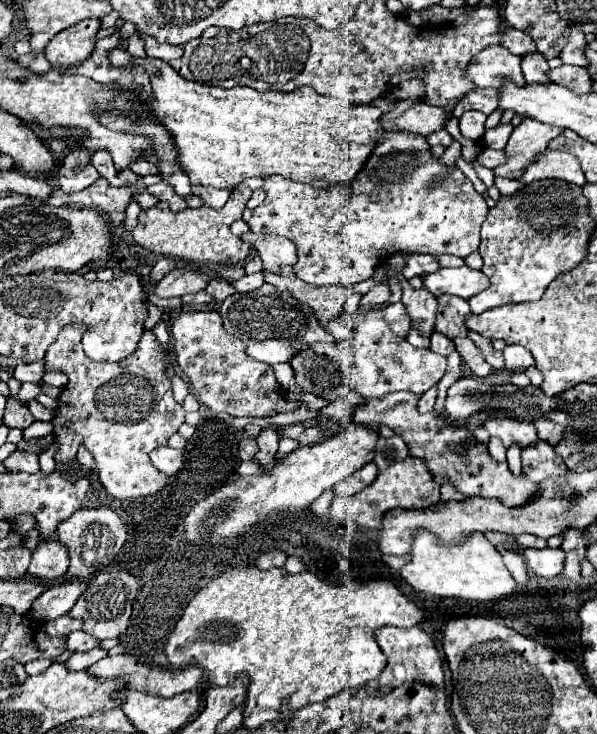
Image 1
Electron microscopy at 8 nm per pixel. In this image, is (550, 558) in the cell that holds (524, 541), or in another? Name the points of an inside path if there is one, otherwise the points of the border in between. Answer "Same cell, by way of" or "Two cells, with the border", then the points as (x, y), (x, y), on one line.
Two cells, with the border (520, 550), (524, 550), (527, 548), (541, 549), (546, 546)

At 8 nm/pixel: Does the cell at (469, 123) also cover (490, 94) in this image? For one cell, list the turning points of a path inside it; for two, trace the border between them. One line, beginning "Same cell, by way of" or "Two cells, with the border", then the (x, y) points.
Two cells, with the border (459, 118), (466, 111), (469, 110), (481, 111), (482, 113), (485, 113), (487, 116)

